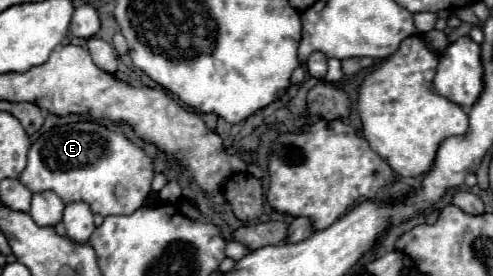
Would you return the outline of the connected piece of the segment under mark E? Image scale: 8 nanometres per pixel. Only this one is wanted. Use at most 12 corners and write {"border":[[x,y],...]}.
{"border":[[95,122],[43,132],[19,180],[93,214],[131,214],[149,156]]}

